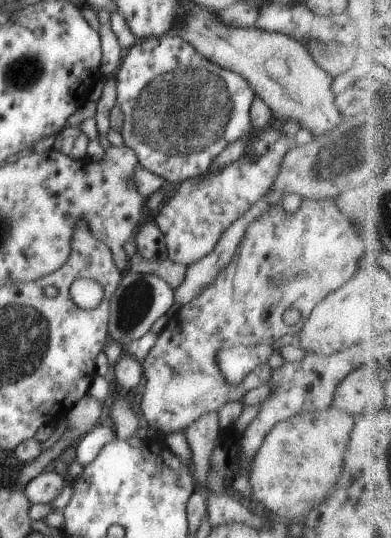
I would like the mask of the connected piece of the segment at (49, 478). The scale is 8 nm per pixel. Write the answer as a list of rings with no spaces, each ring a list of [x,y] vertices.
[[[56,471],[41,472],[31,479],[24,488],[31,504],[51,504],[63,490],[64,477]]]

